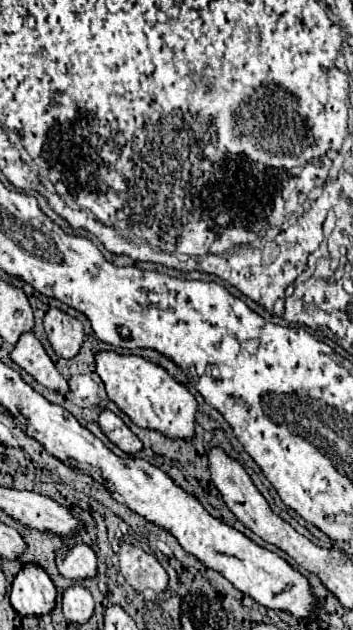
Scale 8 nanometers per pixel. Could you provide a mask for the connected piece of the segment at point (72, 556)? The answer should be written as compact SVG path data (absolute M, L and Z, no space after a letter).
M74 545L58 551L56 567L72 581L82 581L96 575L96 553L88 545Z

